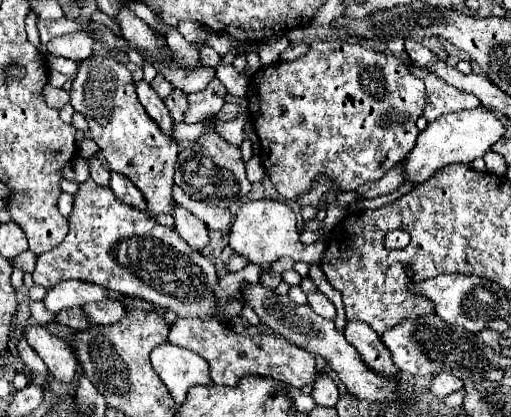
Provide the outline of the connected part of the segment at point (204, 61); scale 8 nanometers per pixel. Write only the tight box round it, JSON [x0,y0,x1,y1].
[200,48,221,66]

